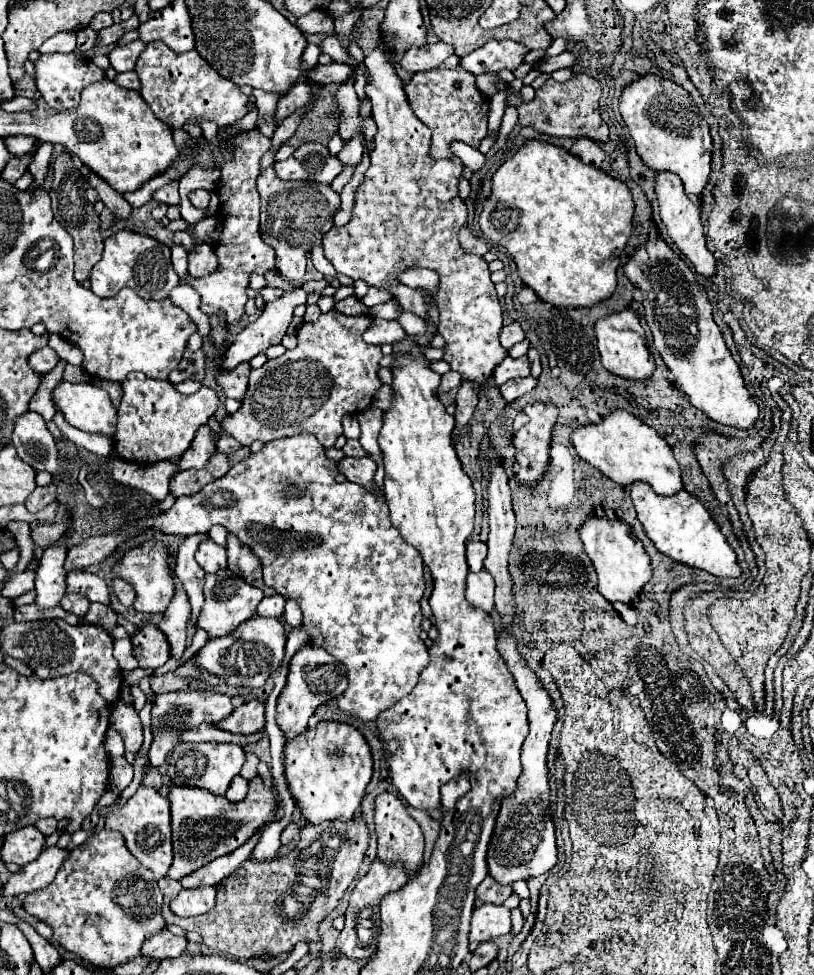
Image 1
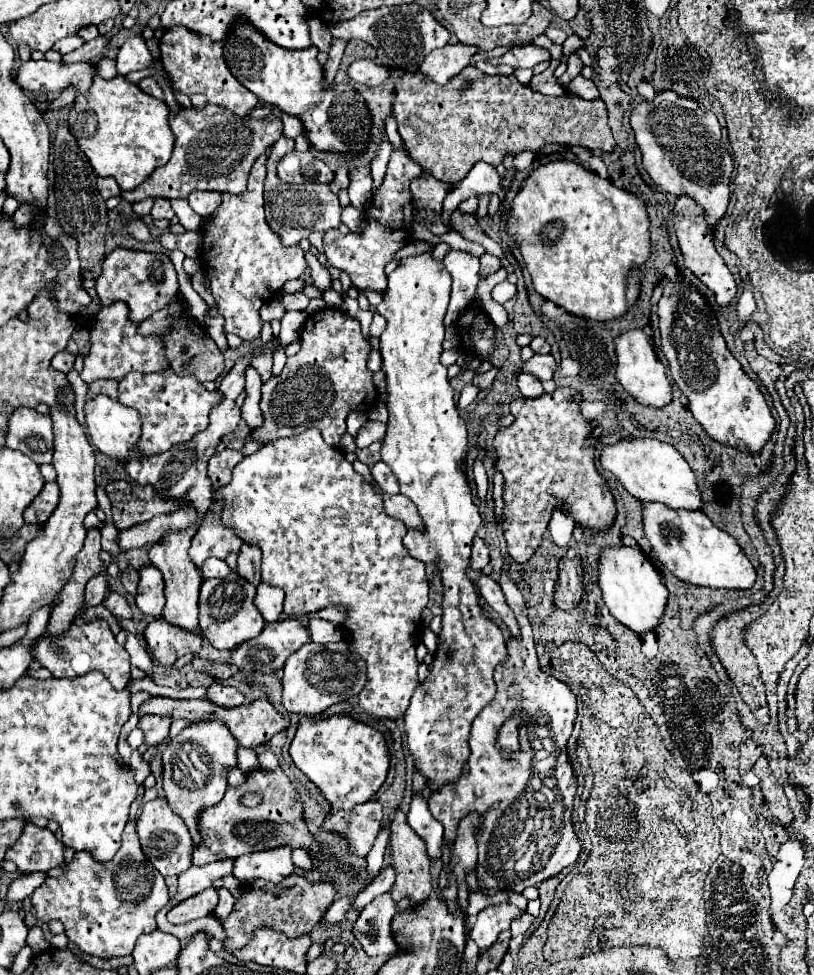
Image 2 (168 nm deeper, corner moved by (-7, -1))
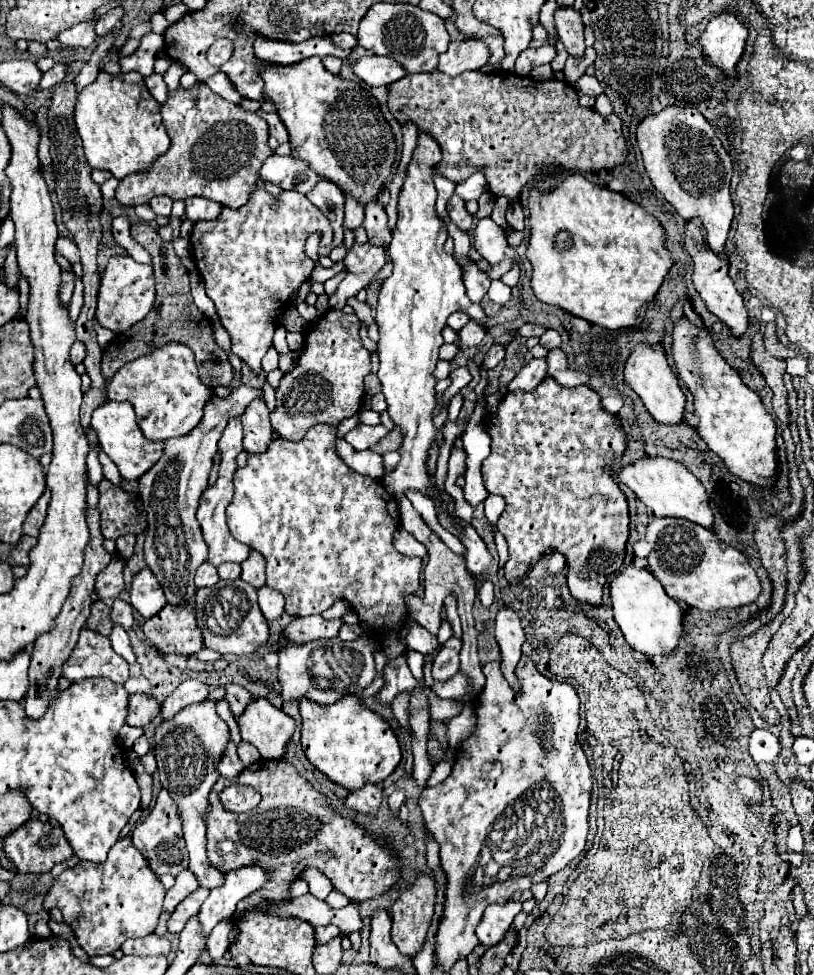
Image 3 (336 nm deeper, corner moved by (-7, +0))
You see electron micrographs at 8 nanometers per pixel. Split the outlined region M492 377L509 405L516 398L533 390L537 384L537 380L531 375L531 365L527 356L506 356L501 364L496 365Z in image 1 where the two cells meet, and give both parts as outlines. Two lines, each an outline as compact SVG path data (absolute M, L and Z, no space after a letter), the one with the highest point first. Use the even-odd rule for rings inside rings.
M508 355L501 361L501 364L496 365L492 377L497 387L500 387L512 378L523 378L530 375L531 365L527 356L513 358Z
M530 375L523 378L512 378L512 380L509 380L505 382L505 384L502 384L499 387L499 390L501 391L503 398L505 398L505 401L511 405L516 398L524 396L527 394L527 392L533 390L536 384L537 380L535 377Z

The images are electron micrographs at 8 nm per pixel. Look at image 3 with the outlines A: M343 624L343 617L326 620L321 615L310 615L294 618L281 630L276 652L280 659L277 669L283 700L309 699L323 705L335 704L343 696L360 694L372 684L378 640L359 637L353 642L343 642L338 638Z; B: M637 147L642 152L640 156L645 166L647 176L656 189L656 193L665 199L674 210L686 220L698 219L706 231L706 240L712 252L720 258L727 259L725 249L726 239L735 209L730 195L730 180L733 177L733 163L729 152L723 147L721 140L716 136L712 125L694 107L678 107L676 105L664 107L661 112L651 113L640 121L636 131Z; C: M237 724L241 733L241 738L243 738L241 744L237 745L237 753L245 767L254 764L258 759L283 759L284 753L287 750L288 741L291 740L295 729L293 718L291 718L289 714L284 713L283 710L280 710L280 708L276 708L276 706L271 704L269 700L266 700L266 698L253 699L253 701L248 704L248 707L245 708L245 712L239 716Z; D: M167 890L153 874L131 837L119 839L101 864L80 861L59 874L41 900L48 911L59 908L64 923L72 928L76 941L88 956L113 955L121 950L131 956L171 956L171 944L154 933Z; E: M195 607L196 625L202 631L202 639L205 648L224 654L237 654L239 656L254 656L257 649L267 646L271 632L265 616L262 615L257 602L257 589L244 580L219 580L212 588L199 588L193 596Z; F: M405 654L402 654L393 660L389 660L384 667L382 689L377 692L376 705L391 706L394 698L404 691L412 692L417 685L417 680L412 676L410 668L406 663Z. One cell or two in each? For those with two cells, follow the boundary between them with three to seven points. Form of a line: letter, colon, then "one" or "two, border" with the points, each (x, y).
A: two, border (337, 637), (310, 639), (303, 643), (284, 640), (280, 644)
B: one
C: two, border (243, 741), (248, 741), (252, 744), (261, 758)
D: two, border (153, 933), (148, 933), (141, 937), (128, 938), (119, 947), (120, 949)
E: one
F: one

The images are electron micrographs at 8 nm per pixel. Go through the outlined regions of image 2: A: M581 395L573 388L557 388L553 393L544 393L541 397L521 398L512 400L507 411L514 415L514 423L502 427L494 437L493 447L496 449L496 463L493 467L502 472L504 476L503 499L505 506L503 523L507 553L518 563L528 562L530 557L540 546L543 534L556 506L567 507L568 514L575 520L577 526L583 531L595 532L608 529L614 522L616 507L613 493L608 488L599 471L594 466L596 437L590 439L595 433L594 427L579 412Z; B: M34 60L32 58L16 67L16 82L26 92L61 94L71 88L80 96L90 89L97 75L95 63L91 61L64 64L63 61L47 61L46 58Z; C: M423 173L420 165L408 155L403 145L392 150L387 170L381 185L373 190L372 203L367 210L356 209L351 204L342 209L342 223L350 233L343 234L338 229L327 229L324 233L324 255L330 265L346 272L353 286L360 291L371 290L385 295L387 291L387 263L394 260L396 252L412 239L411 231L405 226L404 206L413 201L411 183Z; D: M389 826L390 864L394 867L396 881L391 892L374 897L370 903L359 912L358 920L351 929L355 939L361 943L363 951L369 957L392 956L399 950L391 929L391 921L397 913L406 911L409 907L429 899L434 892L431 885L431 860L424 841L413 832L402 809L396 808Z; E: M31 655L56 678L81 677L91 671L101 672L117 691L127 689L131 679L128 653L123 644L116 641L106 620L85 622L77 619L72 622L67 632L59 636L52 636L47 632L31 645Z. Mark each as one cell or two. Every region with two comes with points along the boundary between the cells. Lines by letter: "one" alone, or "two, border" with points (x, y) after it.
A: one
B: one
C: two, border (364, 211), (364, 225), (361, 229), (350, 232)
D: two, border (391, 892), (391, 897), (394, 900), (398, 901), (403, 897), (407, 897), (414, 904)
E: one

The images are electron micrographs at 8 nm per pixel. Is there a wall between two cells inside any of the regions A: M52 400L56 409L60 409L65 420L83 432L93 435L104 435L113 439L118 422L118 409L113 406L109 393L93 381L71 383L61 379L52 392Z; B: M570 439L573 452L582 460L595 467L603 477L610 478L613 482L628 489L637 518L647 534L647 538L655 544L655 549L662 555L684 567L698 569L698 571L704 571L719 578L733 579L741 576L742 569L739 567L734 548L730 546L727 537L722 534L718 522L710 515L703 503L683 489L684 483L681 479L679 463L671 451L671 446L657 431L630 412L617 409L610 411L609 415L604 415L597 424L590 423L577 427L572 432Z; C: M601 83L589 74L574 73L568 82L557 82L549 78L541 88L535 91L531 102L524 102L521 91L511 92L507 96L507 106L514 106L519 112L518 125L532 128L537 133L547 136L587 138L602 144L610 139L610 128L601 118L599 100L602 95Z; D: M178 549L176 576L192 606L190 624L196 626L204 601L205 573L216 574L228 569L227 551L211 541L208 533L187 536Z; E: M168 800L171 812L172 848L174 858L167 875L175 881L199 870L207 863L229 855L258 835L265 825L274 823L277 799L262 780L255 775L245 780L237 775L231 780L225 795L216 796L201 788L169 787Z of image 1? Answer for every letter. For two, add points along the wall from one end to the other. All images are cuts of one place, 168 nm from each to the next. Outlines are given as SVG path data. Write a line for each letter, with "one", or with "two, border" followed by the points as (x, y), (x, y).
A: one
B: two, border (627, 488), (635, 482), (644, 482), (657, 494), (669, 496), (683, 489)
C: one
D: two, border (208, 539), (206, 538), (197, 547), (194, 554), (196, 561), (206, 572)
E: two, border (248, 781), (243, 799), (231, 801), (226, 799), (225, 795)

